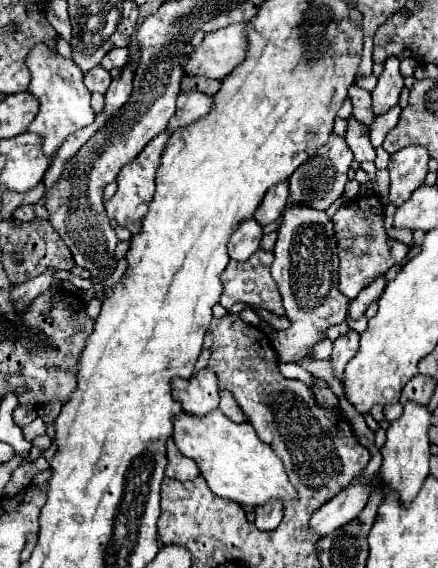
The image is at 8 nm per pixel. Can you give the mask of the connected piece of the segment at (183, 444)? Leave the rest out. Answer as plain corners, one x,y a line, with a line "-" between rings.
213,410
203,418
181,412
173,420
173,442
183,456
197,462
207,486
221,498
233,500
241,506
263,506
271,498
287,502
297,496
295,488
287,480
283,462
257,438
253,426
247,422
237,424
221,410

